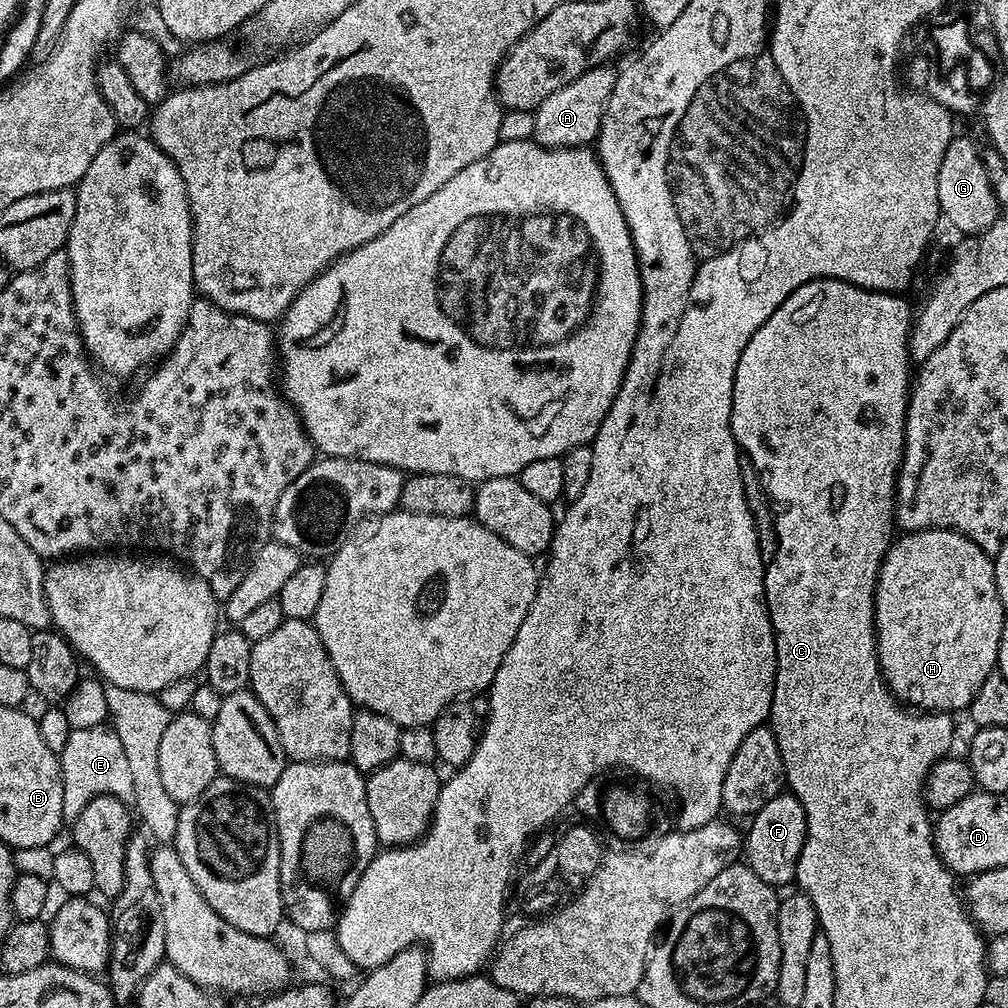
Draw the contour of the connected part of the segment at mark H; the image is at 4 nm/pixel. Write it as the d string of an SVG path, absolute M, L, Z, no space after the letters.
M926 528L922 532L909 532L901 535L889 548L880 563L880 573L876 583L876 601L874 614L876 615L876 653L880 659L880 672L884 682L891 690L893 696L901 704L912 710L925 712L947 712L956 714L956 711L967 709L968 703L978 694L982 682L992 673L998 658L998 642L1002 638L1002 626L1006 622L1006 610L998 598L996 585L996 565L993 557L987 556L975 542L965 536L963 532L954 532L946 528Z

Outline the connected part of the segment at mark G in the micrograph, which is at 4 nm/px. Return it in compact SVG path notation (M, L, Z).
M957 135L950 146L946 146L946 154L938 170L938 206L941 217L945 221L949 220L964 236L978 236L995 220L1001 219L1001 204L995 200L994 190L986 176L979 152L975 149L975 142L968 136Z

